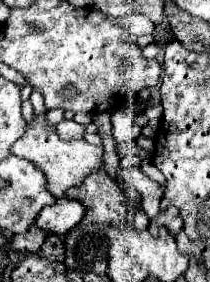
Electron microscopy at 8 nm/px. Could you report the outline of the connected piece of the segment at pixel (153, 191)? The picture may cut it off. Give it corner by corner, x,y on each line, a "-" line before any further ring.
132,167
130,169
130,177
132,177
132,185
136,187
136,191
142,195
142,209
144,213
154,219
160,213
160,197
162,197
162,189
158,183
150,181
140,167

